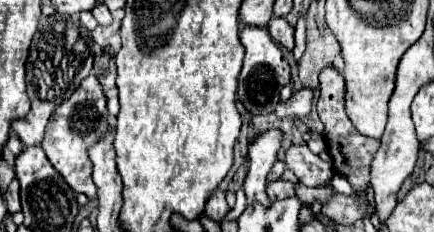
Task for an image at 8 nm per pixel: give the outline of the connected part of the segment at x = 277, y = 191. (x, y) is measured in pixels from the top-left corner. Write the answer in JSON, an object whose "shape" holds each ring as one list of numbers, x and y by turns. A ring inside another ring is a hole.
{"shape":[[278,179,274,183,268,183,268,197,272,201,278,201,278,199,286,199,286,197,296,197,294,193,294,183,292,181,284,181,284,179]]}

